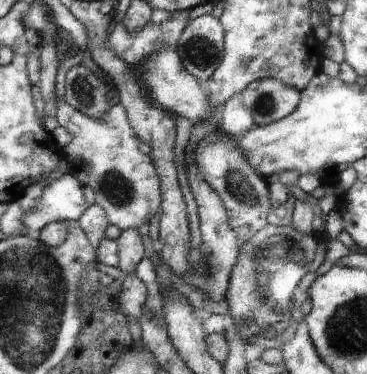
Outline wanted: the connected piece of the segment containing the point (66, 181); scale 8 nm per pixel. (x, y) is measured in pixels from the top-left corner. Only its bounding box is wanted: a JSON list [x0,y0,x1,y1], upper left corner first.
[24,173,88,236]

